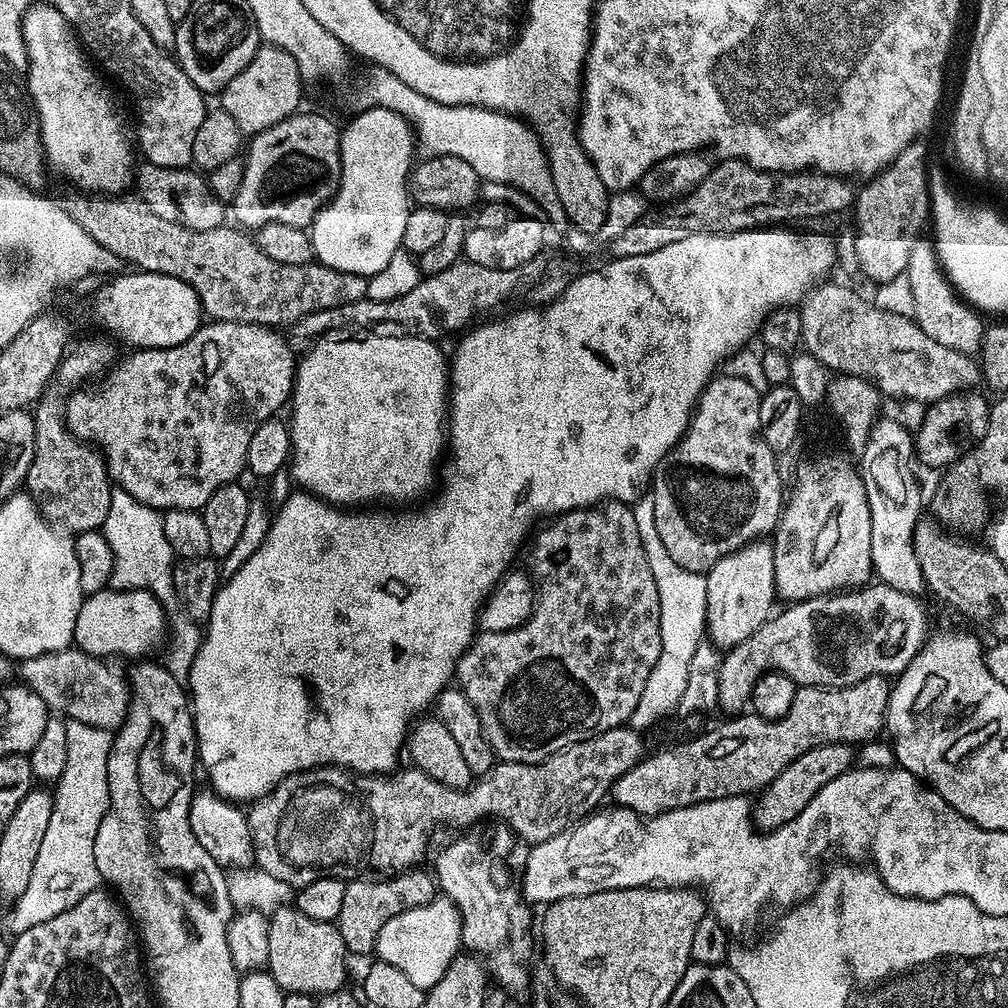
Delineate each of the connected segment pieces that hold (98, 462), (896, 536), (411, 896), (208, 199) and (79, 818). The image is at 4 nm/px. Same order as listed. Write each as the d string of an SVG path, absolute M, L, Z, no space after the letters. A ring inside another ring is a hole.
M84 340L77 348L75 345L56 368L54 383L34 405L36 441L26 491L45 520L72 534L103 529L110 510L114 485L103 455L89 441L77 438L64 421L64 402L69 393L85 382L95 381L95 376L103 377L117 363L117 345L108 340Z
M884 416L877 419L866 446L860 450L859 456L861 458L858 459L858 471L863 485L866 487L867 506L870 507L870 554L875 579L886 586L894 586L894 590L920 594L925 591L925 586L922 578L922 566L918 566L918 558L914 554L913 532L922 516L922 512L920 512L922 494L912 468L914 453L915 441L911 431L905 428L899 419Z
M405 870L393 875L391 878L361 878L347 881L346 898L342 898L340 917L334 923L340 929L342 942L348 948L349 953L371 953L376 947L376 939L382 930L382 926L386 926L386 922L390 922L390 918L394 918L394 914L402 914L406 910L414 910L418 906L426 906L431 900L437 899L438 885L435 879L429 873L427 876L426 873L420 871L424 870Z
M147 162L141 163L134 172L134 188L149 212L166 218L166 222L178 222L190 230L214 230L225 227L226 204L213 194L207 179L199 171L187 168L167 168Z
M77 720L66 723L66 770L62 770L59 780L54 785L54 810L50 814L50 826L42 837L42 846L38 849L38 862L34 862L34 874L30 874L30 882L26 892L11 905L12 913L8 916L8 924L13 933L19 934L30 930L30 926L38 926L38 922L50 922L58 914L70 910L86 894L97 891L101 887L100 871L94 858L94 846L98 826L102 826L102 818L108 812L108 759L112 749L113 733L106 728L95 728Z

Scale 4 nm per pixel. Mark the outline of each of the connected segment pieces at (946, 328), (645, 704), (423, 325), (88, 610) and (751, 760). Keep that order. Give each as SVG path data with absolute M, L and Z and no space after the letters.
M921 238L914 242L906 274L910 278L910 294L914 297L912 319L916 321L916 325L926 334L930 334L930 338L934 338L934 342L940 343L941 346L958 350L958 354L975 357L984 337L985 317L953 288L931 239Z
M650 498L635 501L634 511L638 522L638 534L642 538L642 546L650 562L650 571L654 574L654 582L658 586L662 634L662 650L658 654L658 662L654 662L650 678L646 678L642 698L638 698L638 706L630 721L631 727L645 730L644 728L650 727L663 716L676 712L678 698L682 698L682 690L686 690L686 673L690 671L690 658L694 650L698 650L698 646L705 643L706 575L686 570L678 566L674 558L670 558L666 546L662 546L662 538L658 538L658 526L654 526L654 502Z
M461 258L454 266L442 270L442 274L421 278L418 286L410 290L410 294L402 294L393 300L365 298L358 302L346 302L346 306L334 306L330 310L306 314L291 325L291 339L304 340L307 336L319 338L325 332L355 330L378 334L382 338L421 336L427 340L439 341L440 336L448 336L451 332L458 331L475 312L496 308L499 304L506 303L511 296L518 295L523 288L530 287L532 270L532 264L523 264L514 270L490 270L490 266L478 266Z
M145 589L105 590L85 595L74 626L74 644L91 656L144 658L166 640L166 611L155 595Z
M871 676L862 678L862 682L854 682L854 686L845 688L806 688L797 687L794 694L794 703L790 705L790 714L786 714L781 720L767 720L755 714L740 714L735 718L728 718L725 724L709 730L705 736L696 736L677 748L664 748L661 752L645 755L622 778L618 778L612 784L611 799L619 807L628 808L631 812L639 812L641 817L657 816L660 812L678 810L686 806L694 806L702 802L710 802L718 798L730 798L731 796L743 796L745 794L759 793L790 762L802 758L806 750L814 746L822 746L830 742L842 742L853 746L872 742L881 735L888 715L888 694L890 684L883 676Z

